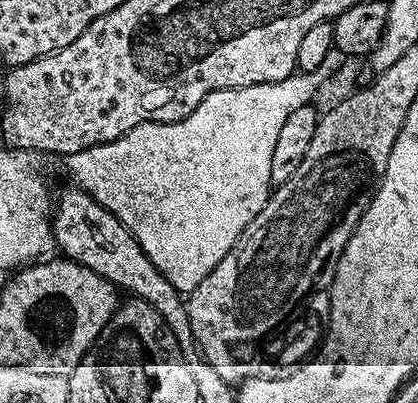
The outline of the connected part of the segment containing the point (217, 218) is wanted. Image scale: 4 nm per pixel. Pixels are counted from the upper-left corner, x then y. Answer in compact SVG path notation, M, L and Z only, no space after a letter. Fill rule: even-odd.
M332 50L317 69L296 73L276 83L262 83L252 87L230 87L207 95L181 121L176 123L142 123L127 135L78 151L66 160L76 184L88 195L109 209L129 229L129 233L141 245L141 249L179 290L190 293L209 277L209 273L233 249L241 233L261 213L265 201L271 195L271 162L273 145L277 145L277 133L285 125L285 117L293 109L306 107L319 91L319 86L345 63L345 57Z

